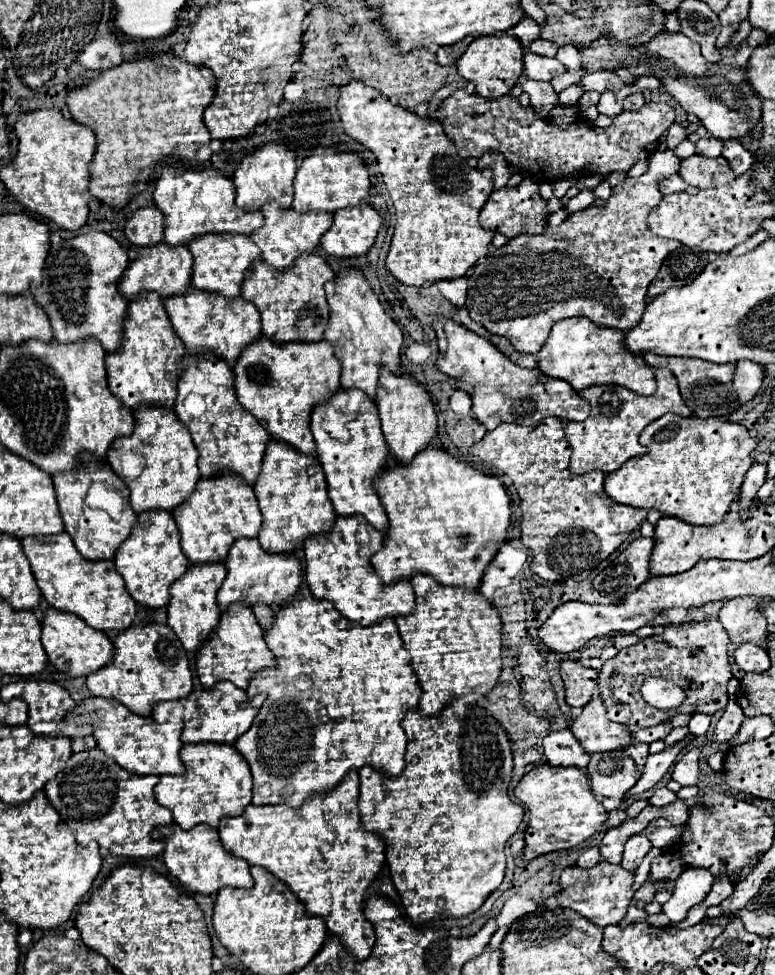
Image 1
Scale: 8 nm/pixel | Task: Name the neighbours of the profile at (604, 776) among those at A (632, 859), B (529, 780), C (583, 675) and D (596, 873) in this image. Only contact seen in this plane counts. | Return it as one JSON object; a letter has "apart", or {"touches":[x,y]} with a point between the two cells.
{"A":"apart","B":{"touches":[590,788]},"C":"apart","D":"apart"}

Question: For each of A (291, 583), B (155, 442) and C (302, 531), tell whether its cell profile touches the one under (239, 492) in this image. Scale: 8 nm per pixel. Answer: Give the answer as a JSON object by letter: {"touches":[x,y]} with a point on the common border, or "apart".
{"A":{"touches":[235,541]},"B":{"touches":[189,497]},"C":{"touches":[259,510]}}

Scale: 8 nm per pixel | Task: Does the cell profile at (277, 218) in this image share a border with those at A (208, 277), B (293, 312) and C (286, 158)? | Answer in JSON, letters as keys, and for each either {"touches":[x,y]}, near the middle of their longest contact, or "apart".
{"A":{"touches":[257,246]},"B":{"touches":[286,268]},"C":{"touches":[276,203]}}

